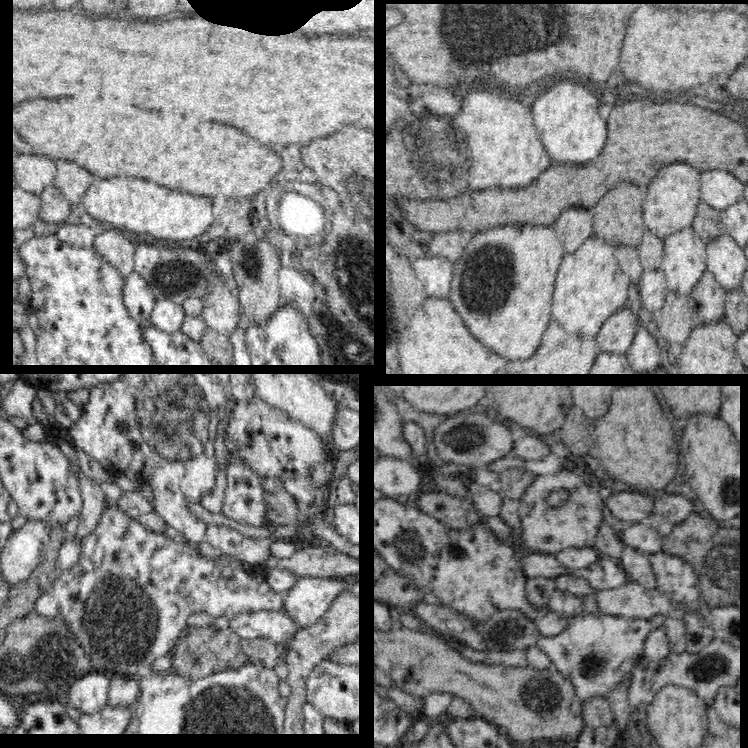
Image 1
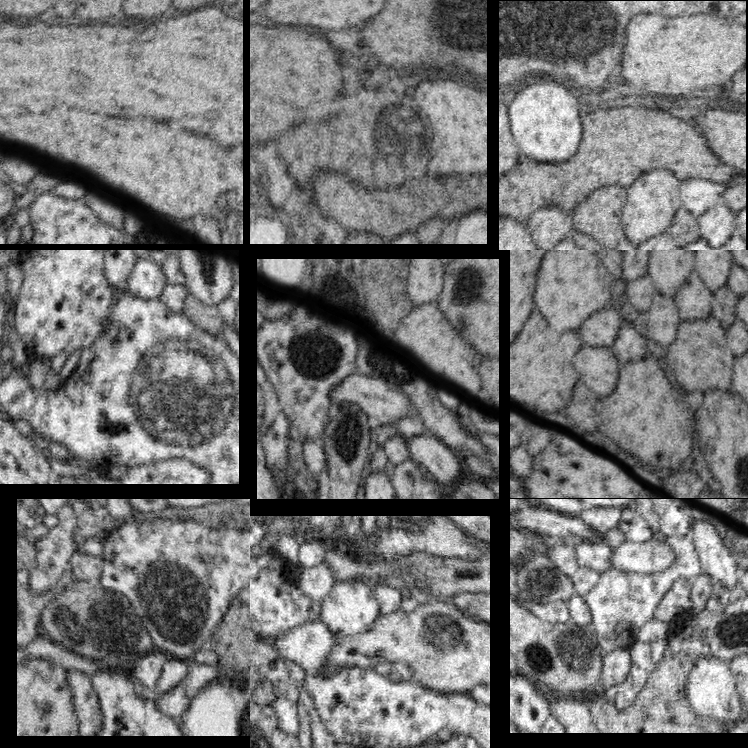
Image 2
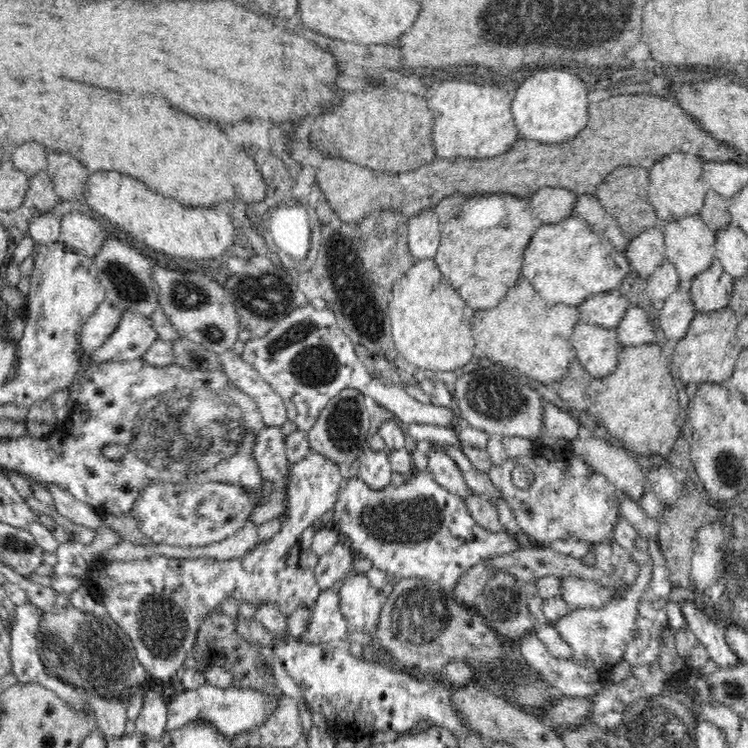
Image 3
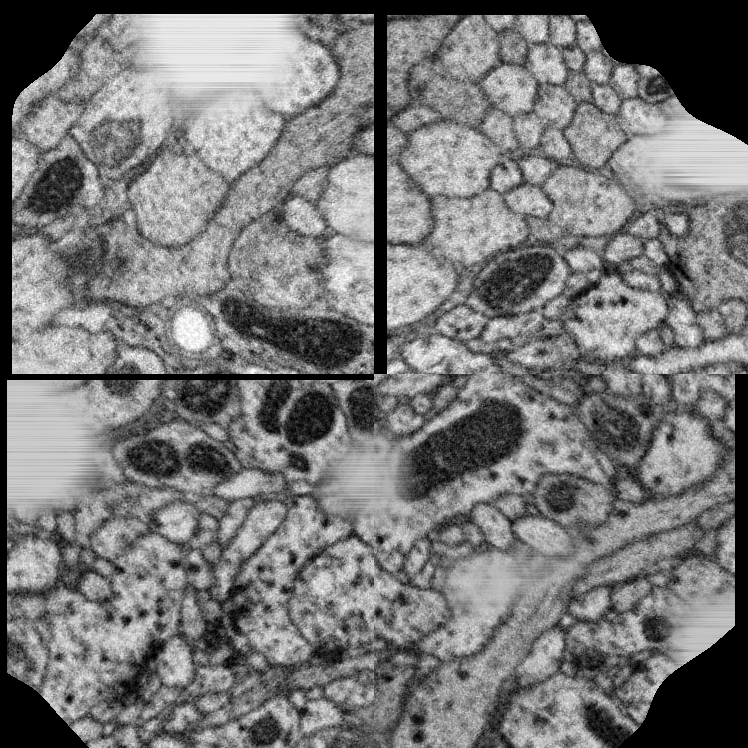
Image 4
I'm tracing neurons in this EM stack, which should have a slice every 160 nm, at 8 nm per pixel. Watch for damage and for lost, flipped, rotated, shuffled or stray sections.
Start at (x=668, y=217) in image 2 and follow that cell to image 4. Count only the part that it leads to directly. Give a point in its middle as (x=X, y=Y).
(x=471, y=50)

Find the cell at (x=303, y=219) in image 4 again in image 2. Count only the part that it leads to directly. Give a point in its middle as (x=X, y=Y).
(x=426, y=276)

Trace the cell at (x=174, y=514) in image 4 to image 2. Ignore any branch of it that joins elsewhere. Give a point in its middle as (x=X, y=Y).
(x=147, y=281)

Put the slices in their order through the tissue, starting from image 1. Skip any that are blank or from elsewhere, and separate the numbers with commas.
1, 2, 3, 4

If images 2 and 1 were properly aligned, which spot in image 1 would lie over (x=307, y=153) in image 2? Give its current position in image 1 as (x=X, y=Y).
(x=340, y=138)

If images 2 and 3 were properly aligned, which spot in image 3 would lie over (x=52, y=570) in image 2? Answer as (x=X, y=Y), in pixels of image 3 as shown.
(x=39, y=608)

